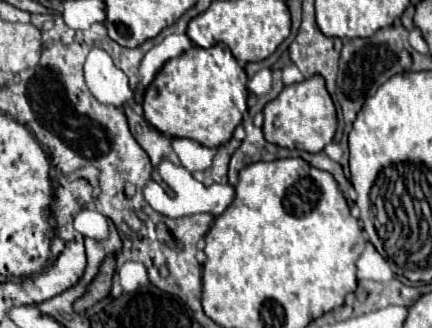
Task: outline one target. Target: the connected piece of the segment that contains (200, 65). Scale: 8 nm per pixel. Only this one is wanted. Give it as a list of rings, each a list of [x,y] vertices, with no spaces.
[[[216,44],[208,50],[192,46],[188,52],[166,62],[156,74],[144,96],[144,116],[170,138],[190,138],[202,146],[218,148],[232,138],[234,128],[242,122],[248,100],[246,82],[244,68],[226,44]]]

